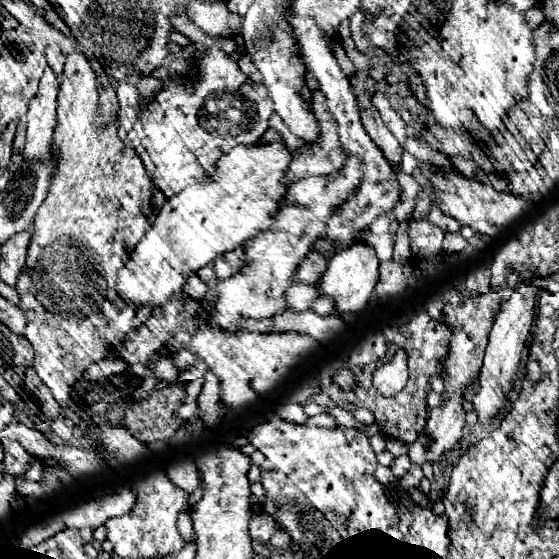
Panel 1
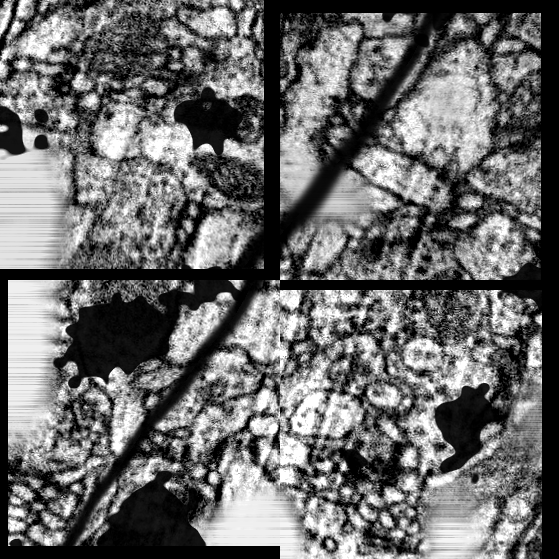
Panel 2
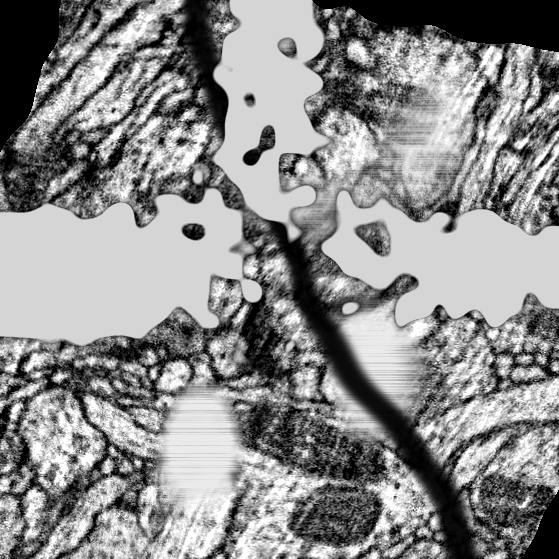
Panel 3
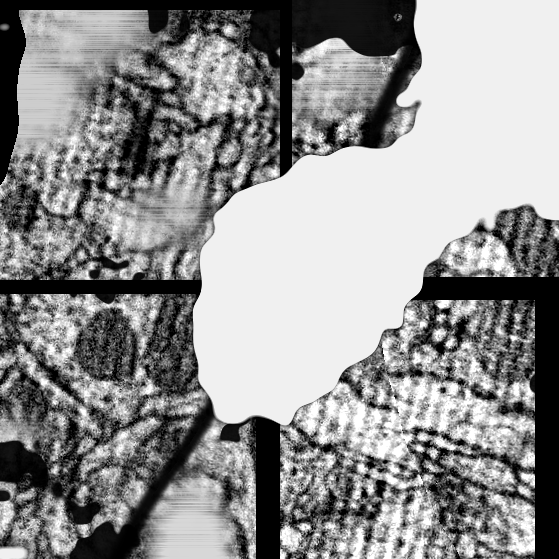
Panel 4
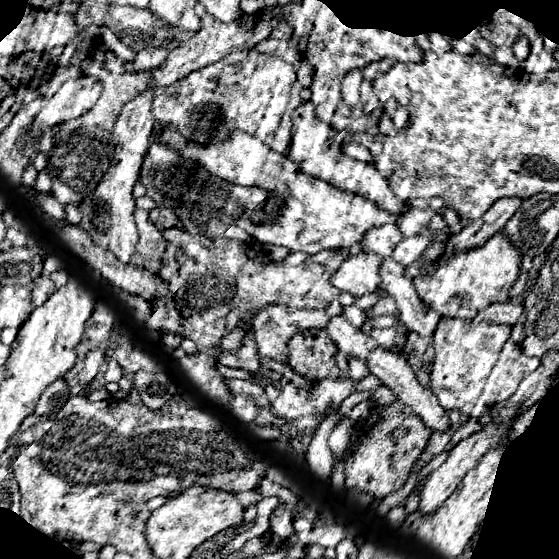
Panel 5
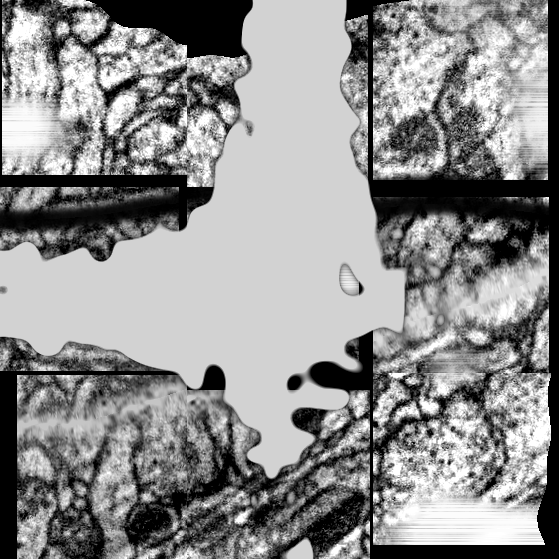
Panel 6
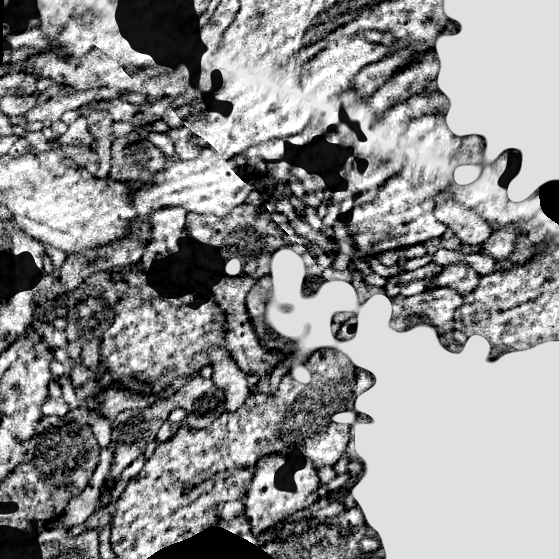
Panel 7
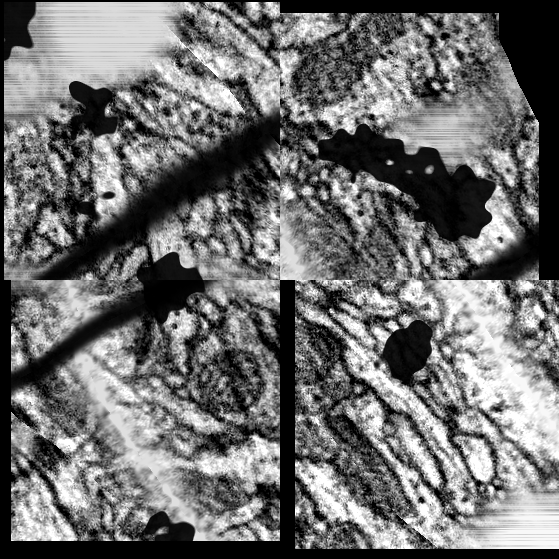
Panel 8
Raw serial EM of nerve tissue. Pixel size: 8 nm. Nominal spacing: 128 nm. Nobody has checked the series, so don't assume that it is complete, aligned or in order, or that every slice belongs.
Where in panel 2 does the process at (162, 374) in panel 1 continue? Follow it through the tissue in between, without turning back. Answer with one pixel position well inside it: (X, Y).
(219, 376)

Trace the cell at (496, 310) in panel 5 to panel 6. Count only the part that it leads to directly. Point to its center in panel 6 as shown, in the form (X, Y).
(493, 230)

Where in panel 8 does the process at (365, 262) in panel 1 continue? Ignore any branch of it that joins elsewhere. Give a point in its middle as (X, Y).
(479, 454)

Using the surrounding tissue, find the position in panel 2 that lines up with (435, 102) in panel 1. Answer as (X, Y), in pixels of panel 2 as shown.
(397, 109)

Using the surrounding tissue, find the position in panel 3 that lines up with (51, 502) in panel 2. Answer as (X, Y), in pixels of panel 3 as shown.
(539, 200)

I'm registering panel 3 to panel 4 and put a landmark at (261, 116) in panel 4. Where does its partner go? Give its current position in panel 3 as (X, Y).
(103, 377)

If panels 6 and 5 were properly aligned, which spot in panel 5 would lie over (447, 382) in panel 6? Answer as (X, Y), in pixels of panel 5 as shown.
(378, 457)

